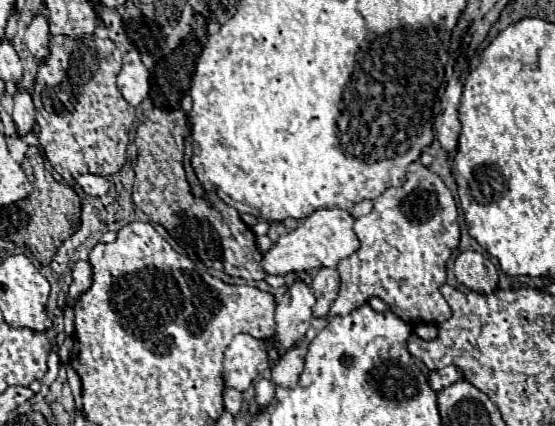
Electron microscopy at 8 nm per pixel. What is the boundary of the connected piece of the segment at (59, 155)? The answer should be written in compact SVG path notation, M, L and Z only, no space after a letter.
M55 35L49 41L49 49L51 49L51 55L43 65L39 65L39 71L35 77L35 91L33 91L35 119L41 129L39 143L47 159L65 181L77 179L83 173L93 173L103 177L119 173L125 163L129 129L135 119L135 107L131 107L123 99L115 83L121 71L123 53L117 49L117 45L111 39L101 39L95 35L83 35L77 39L67 35Z

